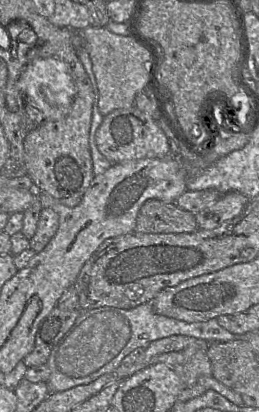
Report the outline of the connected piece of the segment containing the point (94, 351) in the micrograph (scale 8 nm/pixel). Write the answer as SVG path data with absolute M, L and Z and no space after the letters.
M144 303L129 310L100 307L82 311L51 352L46 363L50 370L46 383L50 392L62 392L89 384L117 369L134 349L146 348L151 342L172 335L191 336L209 343L228 342L237 338L221 327L216 319L188 323L157 314L152 303Z

